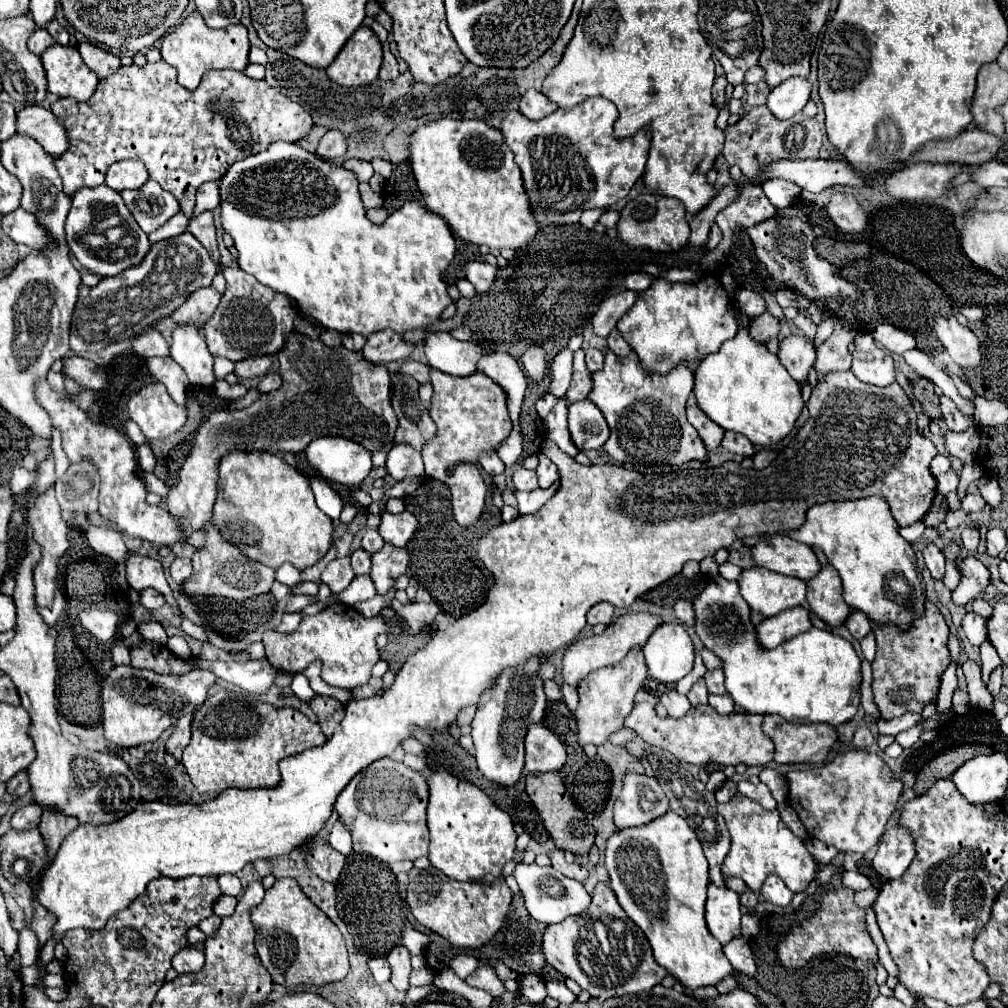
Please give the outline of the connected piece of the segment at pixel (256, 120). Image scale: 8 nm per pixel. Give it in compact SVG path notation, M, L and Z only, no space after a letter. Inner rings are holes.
M164 60L156 64L146 64L144 68L138 68L136 64L128 68L122 66L114 76L100 80L94 96L88 102L64 98L56 100L52 104L52 114L68 130L70 140L70 148L54 160L56 170L62 178L63 190L68 196L74 196L74 192L82 186L102 184L110 164L132 158L144 162L150 178L178 198L182 212L186 216L190 216L194 208L196 190L204 182L218 180L232 162L258 154L276 140L298 142L306 138L314 128L312 116L298 102L290 100L276 88L268 86L266 80L252 80L244 72L234 70L210 70L202 78L200 86L194 92L190 92L176 82L176 68L166 64ZM222 98L224 98L224 116L216 110L216 104Z

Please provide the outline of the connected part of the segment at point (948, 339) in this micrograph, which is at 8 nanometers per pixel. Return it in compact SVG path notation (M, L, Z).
M940 316L936 318L934 326L936 336L940 338L942 346L950 354L950 358L962 368L962 370L974 370L982 362L982 350L980 340L976 334L964 326L958 324L954 316Z

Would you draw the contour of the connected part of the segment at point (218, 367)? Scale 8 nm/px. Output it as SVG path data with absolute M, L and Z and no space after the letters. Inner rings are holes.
M216 358L214 360L214 376L216 378L224 378L226 374L230 374L234 370L234 362L226 360L226 358Z

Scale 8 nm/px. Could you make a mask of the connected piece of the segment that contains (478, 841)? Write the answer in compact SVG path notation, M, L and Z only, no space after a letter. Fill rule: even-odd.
M436 770L428 778L428 860L448 878L462 882L492 882L502 876L502 868L514 858L516 832L512 820L480 788L456 778L446 770Z

